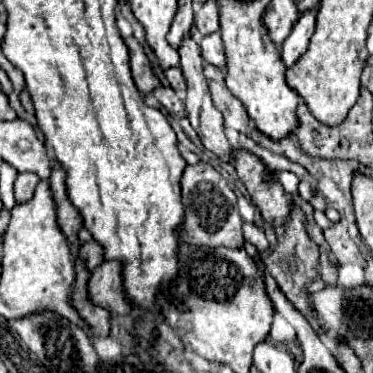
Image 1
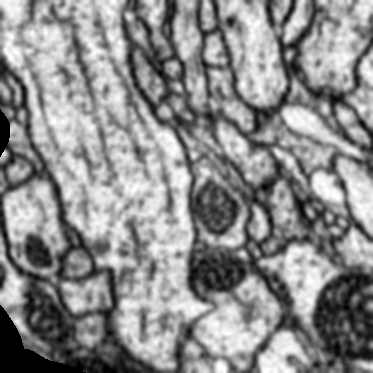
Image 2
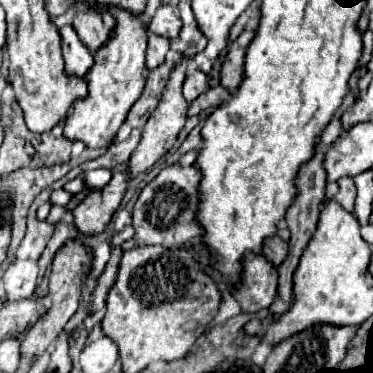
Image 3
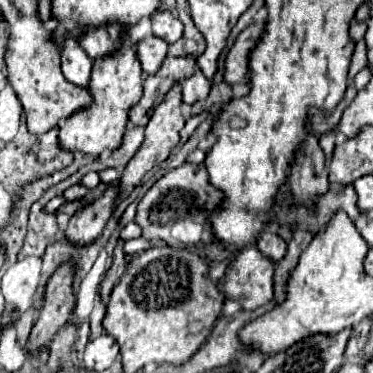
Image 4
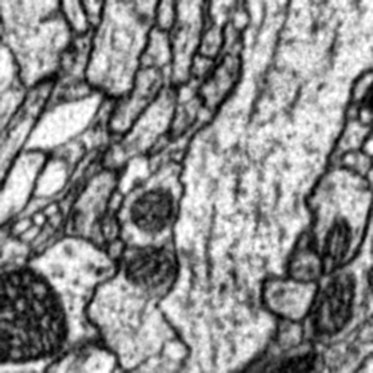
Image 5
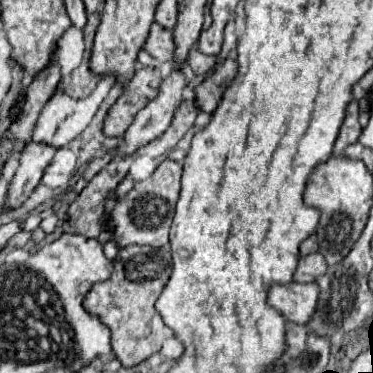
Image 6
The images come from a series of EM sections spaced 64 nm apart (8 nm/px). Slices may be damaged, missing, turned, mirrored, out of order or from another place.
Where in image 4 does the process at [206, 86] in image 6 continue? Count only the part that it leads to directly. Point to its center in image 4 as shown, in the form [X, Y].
[237, 63]

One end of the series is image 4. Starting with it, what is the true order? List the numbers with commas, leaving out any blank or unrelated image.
4, 3, 1, 2, 5, 6

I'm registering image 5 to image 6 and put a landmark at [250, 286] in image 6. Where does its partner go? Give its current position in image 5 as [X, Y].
[250, 286]

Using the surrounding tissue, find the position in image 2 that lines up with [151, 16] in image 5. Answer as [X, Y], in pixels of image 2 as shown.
[221, 16]

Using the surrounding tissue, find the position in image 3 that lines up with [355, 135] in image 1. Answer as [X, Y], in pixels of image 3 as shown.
[17, 135]

